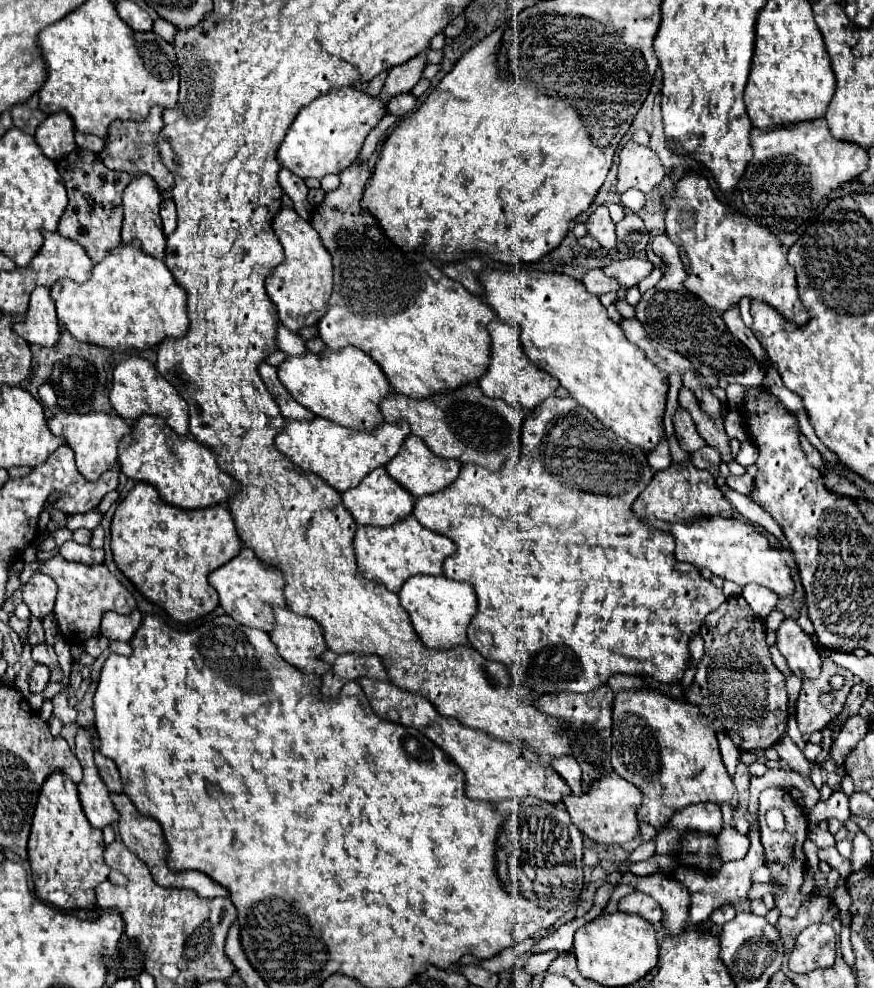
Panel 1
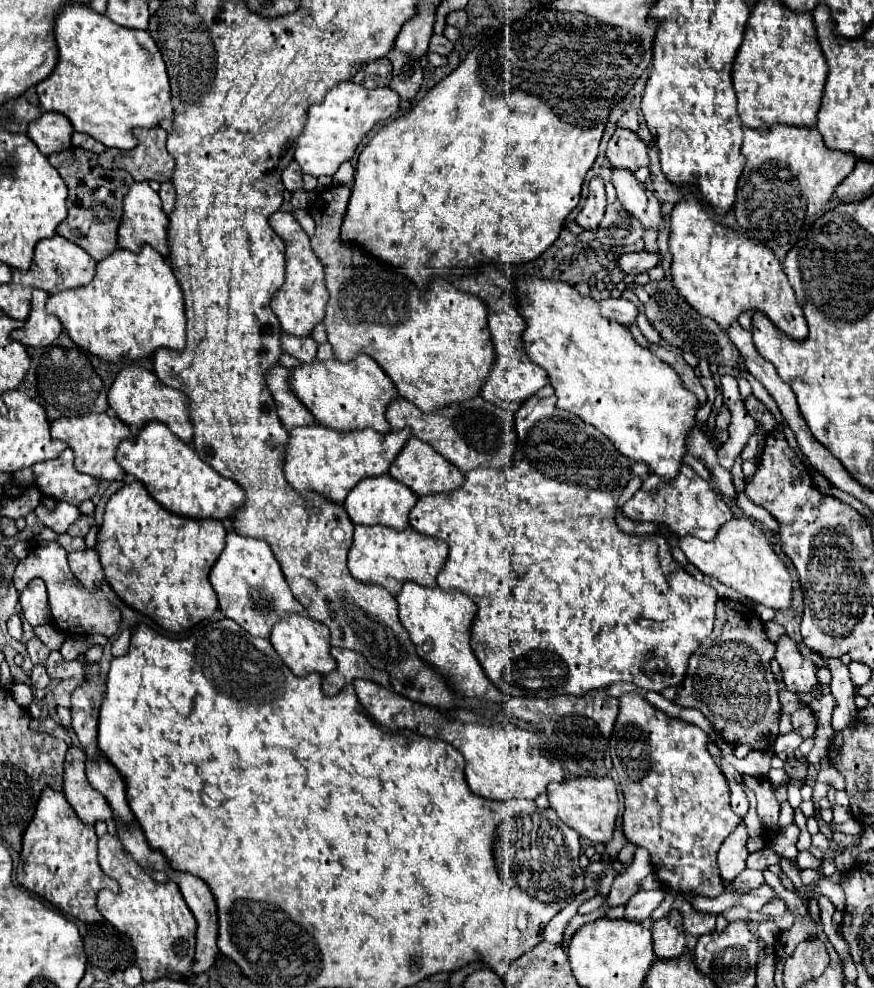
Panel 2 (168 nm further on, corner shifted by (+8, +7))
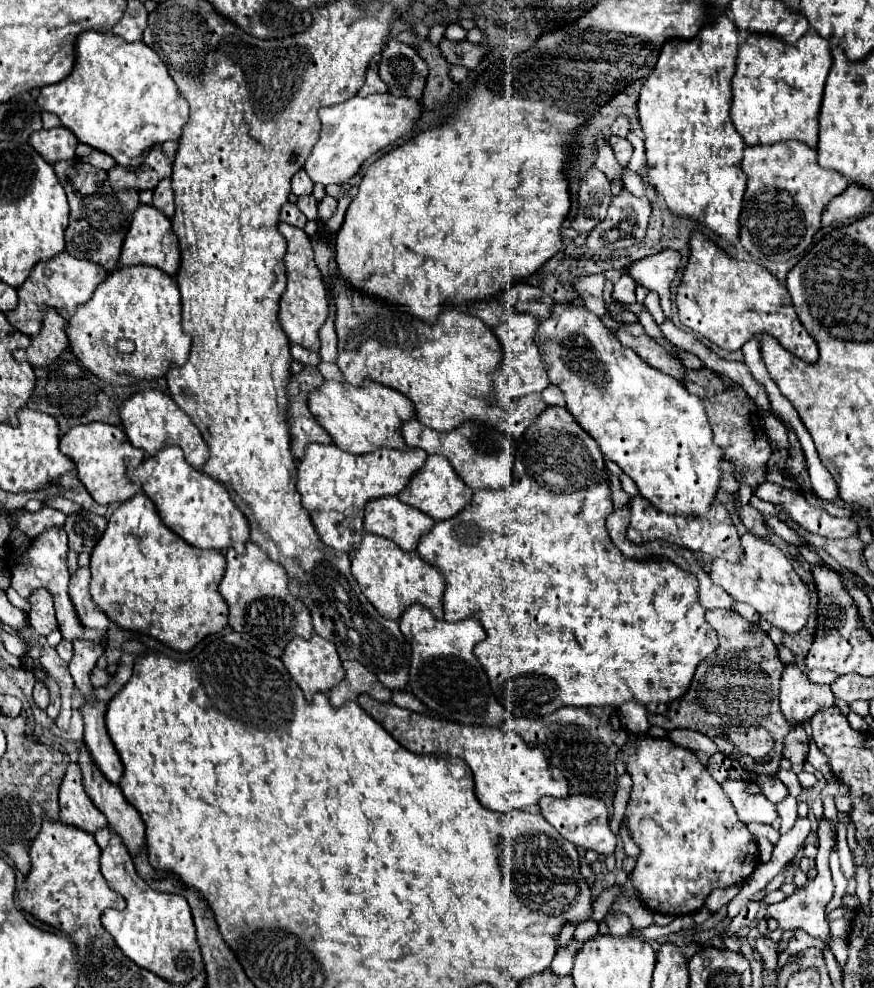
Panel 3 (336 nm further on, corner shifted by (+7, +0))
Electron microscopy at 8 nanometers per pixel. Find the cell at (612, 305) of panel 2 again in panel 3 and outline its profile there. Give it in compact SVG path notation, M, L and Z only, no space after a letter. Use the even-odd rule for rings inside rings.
M588 275L588 277L580 277L574 281L574 287L578 291L578 295L582 297L584 305L588 307L588 311L596 313L598 317L606 317L606 307L602 303L602 287L604 287L604 275Z

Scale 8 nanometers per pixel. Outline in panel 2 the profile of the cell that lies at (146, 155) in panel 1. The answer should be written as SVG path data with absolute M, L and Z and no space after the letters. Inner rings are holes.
M155 126L155 128L135 128L133 134L139 140L135 148L131 150L107 148L103 154L99 154L99 164L105 168L129 170L129 174L137 182L171 180L175 162L165 150L167 132L161 126Z

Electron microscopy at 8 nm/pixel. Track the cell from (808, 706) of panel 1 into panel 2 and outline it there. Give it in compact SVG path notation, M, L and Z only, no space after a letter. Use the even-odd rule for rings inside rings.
M809 706L793 712L791 722L793 722L793 730L799 732L803 738L811 738L817 730L817 714Z

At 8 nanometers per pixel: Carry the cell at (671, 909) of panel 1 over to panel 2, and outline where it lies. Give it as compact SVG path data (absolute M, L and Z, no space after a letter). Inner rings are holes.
M671 910L667 916L655 920L651 932L657 958L677 958L685 952L687 942L679 910Z

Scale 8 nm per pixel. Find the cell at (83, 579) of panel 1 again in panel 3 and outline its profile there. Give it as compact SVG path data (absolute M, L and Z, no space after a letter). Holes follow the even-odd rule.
M50 527L44 533L40 533L36 539L32 539L30 547L26 551L16 551L12 555L10 561L10 583L12 587L20 593L20 597L28 599L32 591L44 587L54 595L54 605L56 605L56 617L58 617L58 625L60 631L64 635L64 639L74 641L74 639L94 639L98 641L98 633L94 633L92 629L82 627L82 623L78 621L72 601L68 597L68 567L66 567L66 553L68 553L68 539L66 539L66 531L60 527Z

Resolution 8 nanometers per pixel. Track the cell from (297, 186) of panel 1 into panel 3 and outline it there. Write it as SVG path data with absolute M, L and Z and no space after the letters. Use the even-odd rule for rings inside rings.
M300 169L294 177L292 177L292 193L294 195L312 195L312 179L308 177L308 173L304 169Z

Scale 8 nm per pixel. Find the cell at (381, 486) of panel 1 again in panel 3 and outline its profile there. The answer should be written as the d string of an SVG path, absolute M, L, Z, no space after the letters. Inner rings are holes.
M398 497L374 499L364 511L364 529L392 539L404 551L416 551L420 537L434 527L426 513L402 503Z

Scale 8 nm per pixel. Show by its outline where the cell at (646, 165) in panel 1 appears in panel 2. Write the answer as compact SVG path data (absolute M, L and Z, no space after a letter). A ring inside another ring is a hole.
M617 128L613 138L609 140L607 158L613 168L637 170L641 166L649 166L647 144L643 144L643 140L635 132L623 128Z

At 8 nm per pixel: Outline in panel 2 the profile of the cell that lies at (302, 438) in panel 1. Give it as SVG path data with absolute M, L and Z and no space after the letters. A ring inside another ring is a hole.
M321 424L295 426L293 430L289 430L289 440L285 444L285 478L301 494L307 490L315 490L321 496L343 504L349 490L361 478L387 472L395 454L399 454L401 446L407 442L409 436L409 426L405 426L403 430L391 430L387 434L371 428L339 432Z

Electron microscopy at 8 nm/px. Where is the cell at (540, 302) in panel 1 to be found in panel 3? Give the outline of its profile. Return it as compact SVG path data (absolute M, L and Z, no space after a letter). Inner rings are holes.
M554 305L552 309L552 315L550 319L544 321L544 327L540 323L538 327L538 335L536 335L536 345L540 347L540 353L542 353L542 359L544 359L544 365L546 365L546 371L548 371L548 377L550 377L550 383L560 387L564 397L566 397L566 409L572 413L572 417L576 419L576 423L598 443L600 451L610 459L614 461L638 487L640 495L650 501L658 511L662 513L668 513L668 515L682 515L682 517L694 517L694 515L702 515L706 513L714 499L716 499L716 493L720 489L720 475L722 475L722 469L720 469L720 461L724 457L722 449L712 441L712 429L710 429L710 423L708 423L708 417L706 417L706 409L704 409L704 403L700 397L696 395L690 395L684 385L674 379L672 375L666 375L666 373L658 373L656 369L648 367L636 353L632 353L630 349L622 349L622 345L618 345L618 341L614 341L612 333L608 327L604 327L604 323L594 315L590 313L584 305L580 307L572 307L572 305Z

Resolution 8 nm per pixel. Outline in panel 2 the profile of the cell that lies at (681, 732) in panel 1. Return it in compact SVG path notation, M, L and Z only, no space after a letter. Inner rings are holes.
M629 692L619 698L619 714L609 738L609 746L613 768L617 770L619 786L625 800L625 838L649 850L659 880L671 890L703 896L721 894L725 886L719 876L717 850L721 842L737 828L741 818L735 816L731 810L731 790L721 768L715 764L713 756L707 750L707 734L699 726L689 724L681 718L671 718L651 706L643 696Z

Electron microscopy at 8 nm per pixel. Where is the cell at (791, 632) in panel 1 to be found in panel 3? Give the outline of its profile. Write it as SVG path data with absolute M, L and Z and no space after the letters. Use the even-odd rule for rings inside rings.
M786 665L780 681L780 711L786 721L802 725L820 709L834 707L836 699L830 685L816 685L796 665Z

